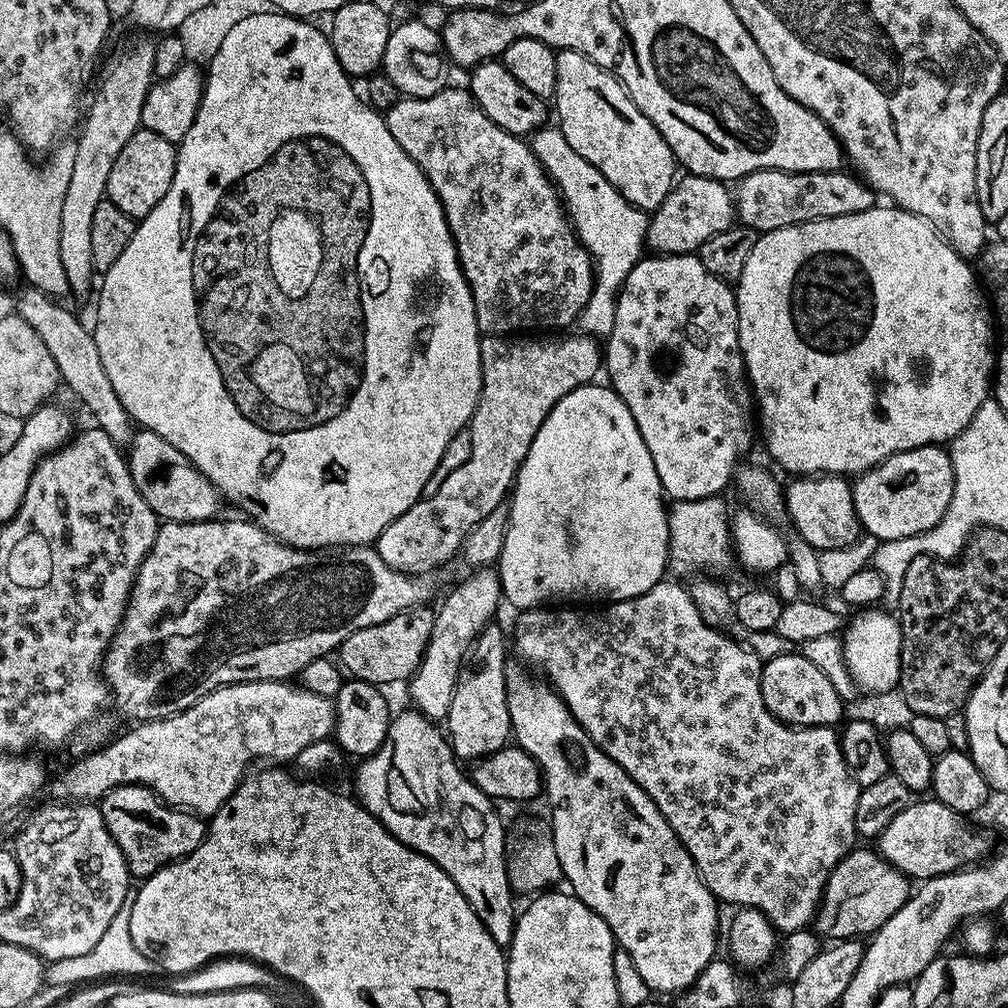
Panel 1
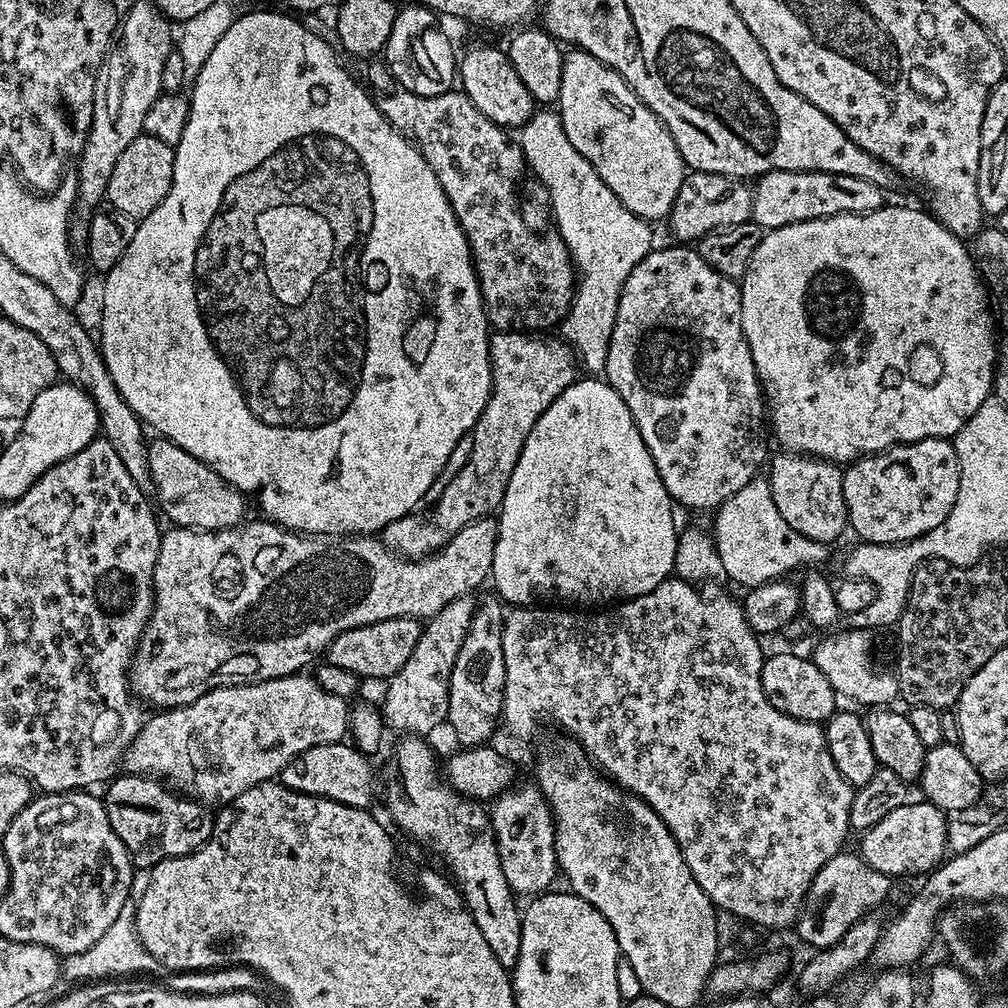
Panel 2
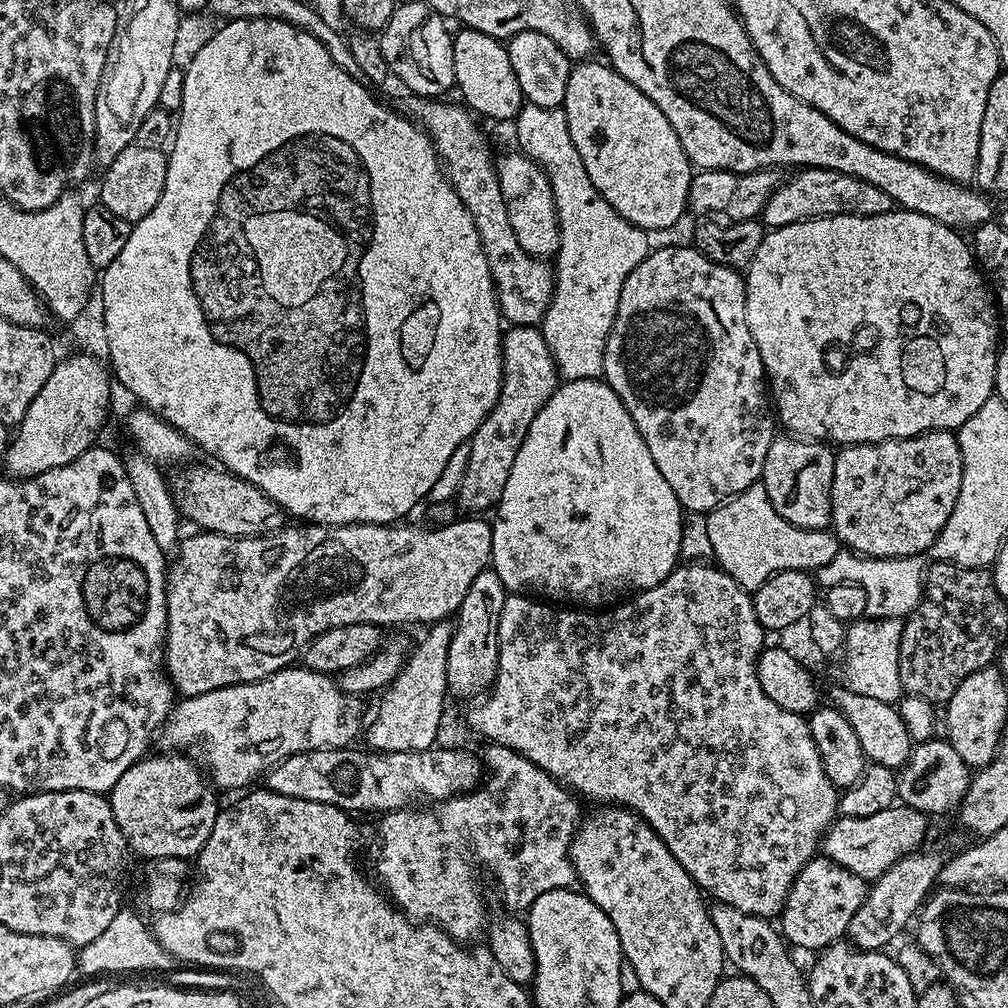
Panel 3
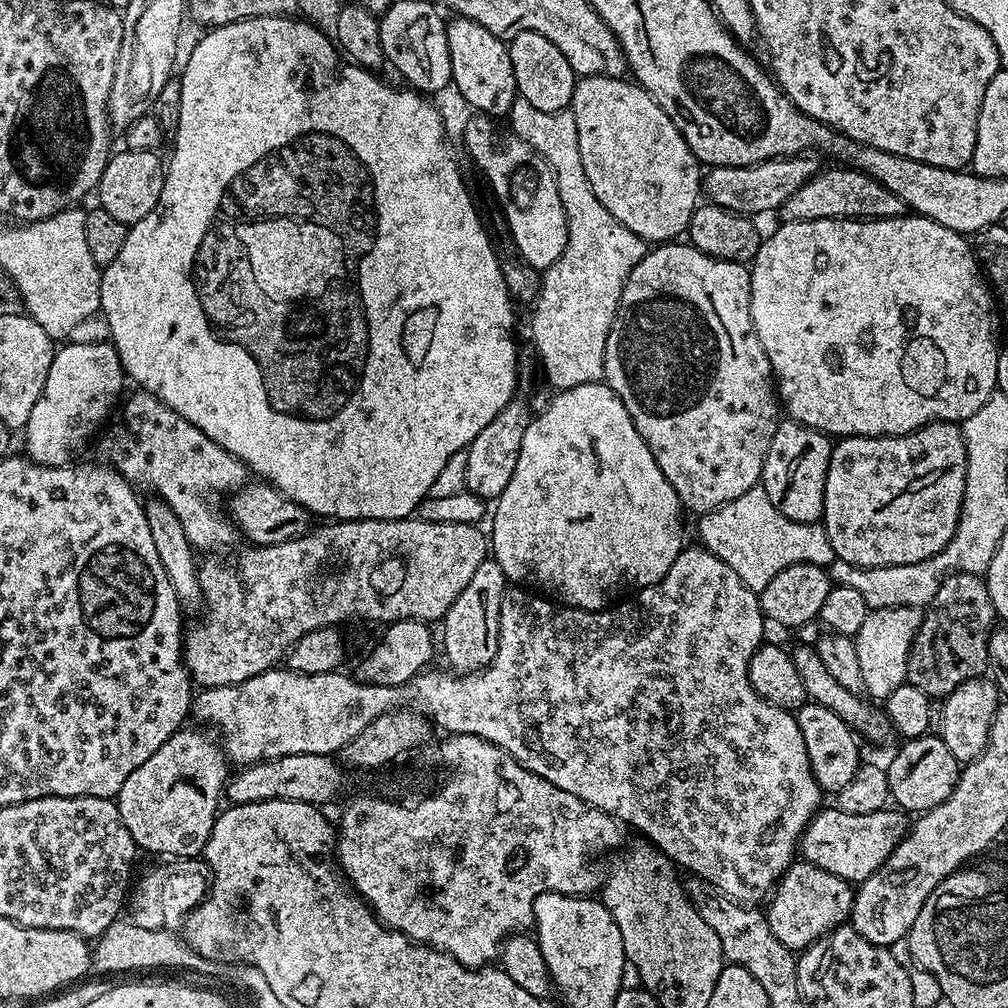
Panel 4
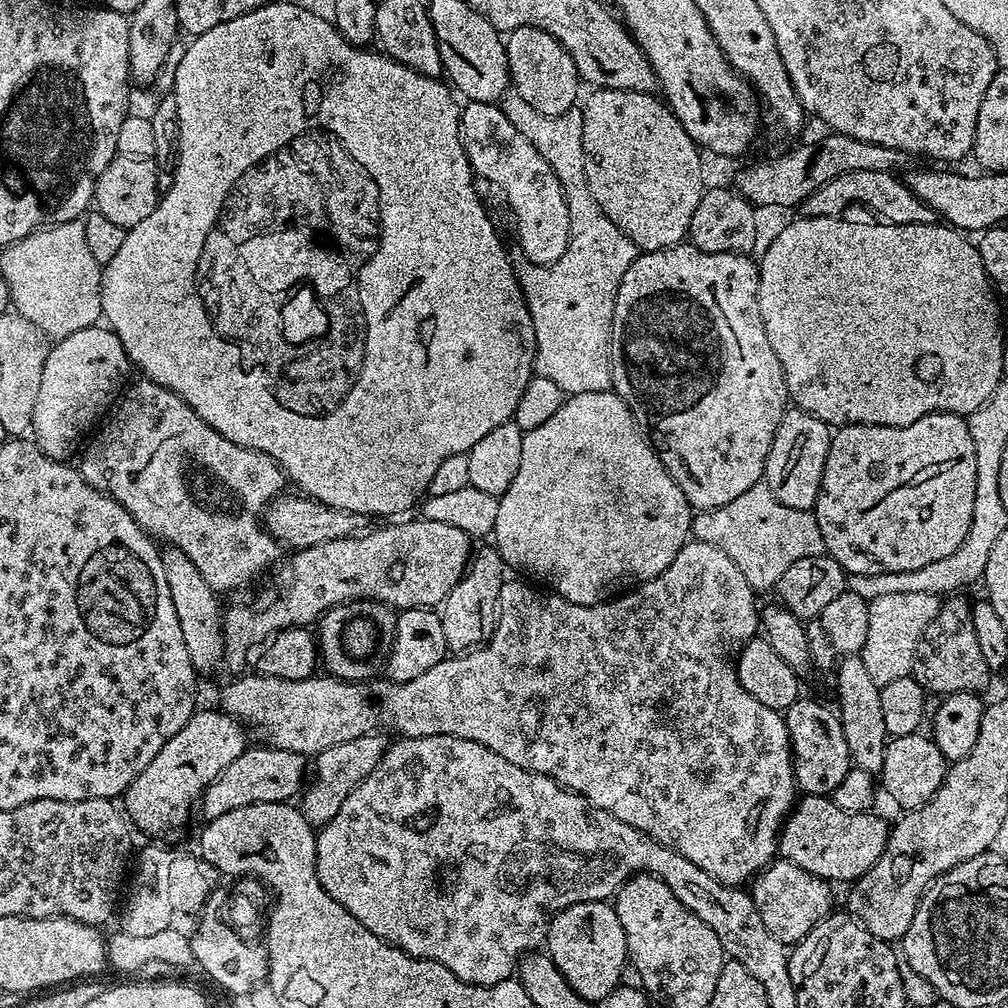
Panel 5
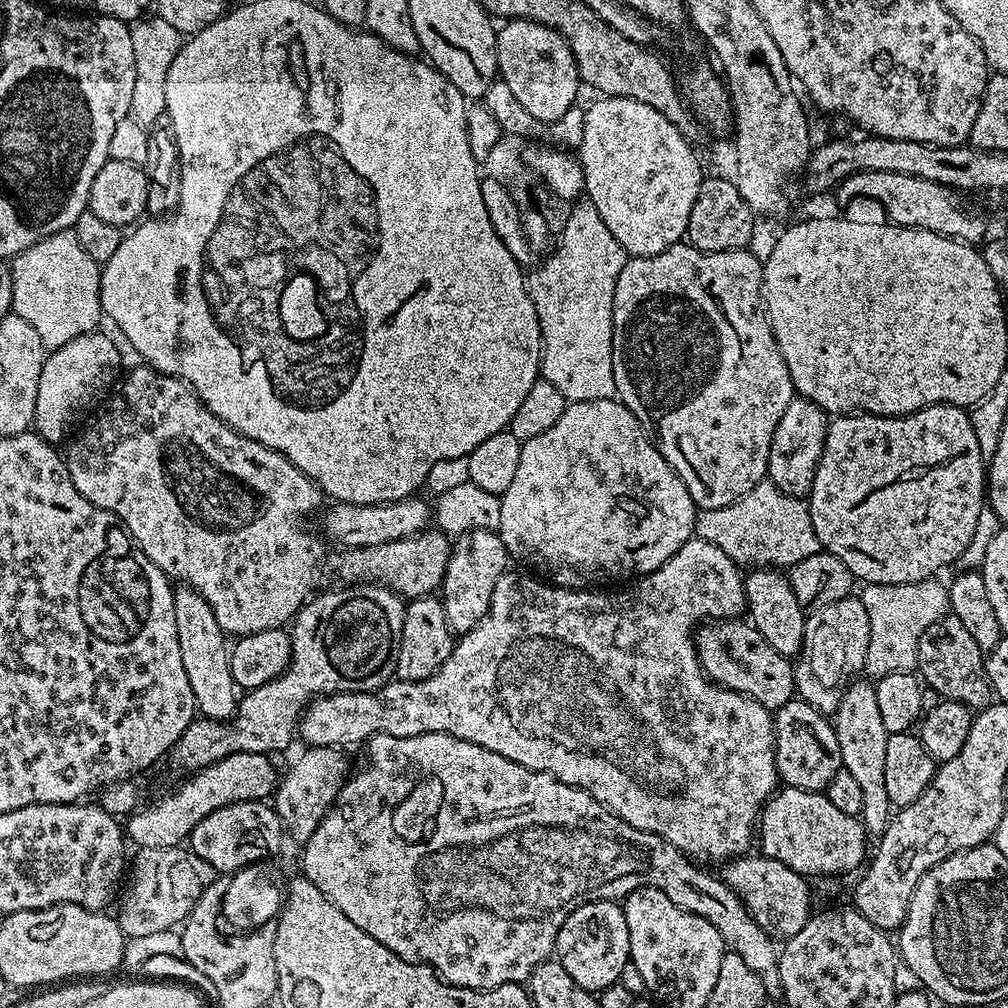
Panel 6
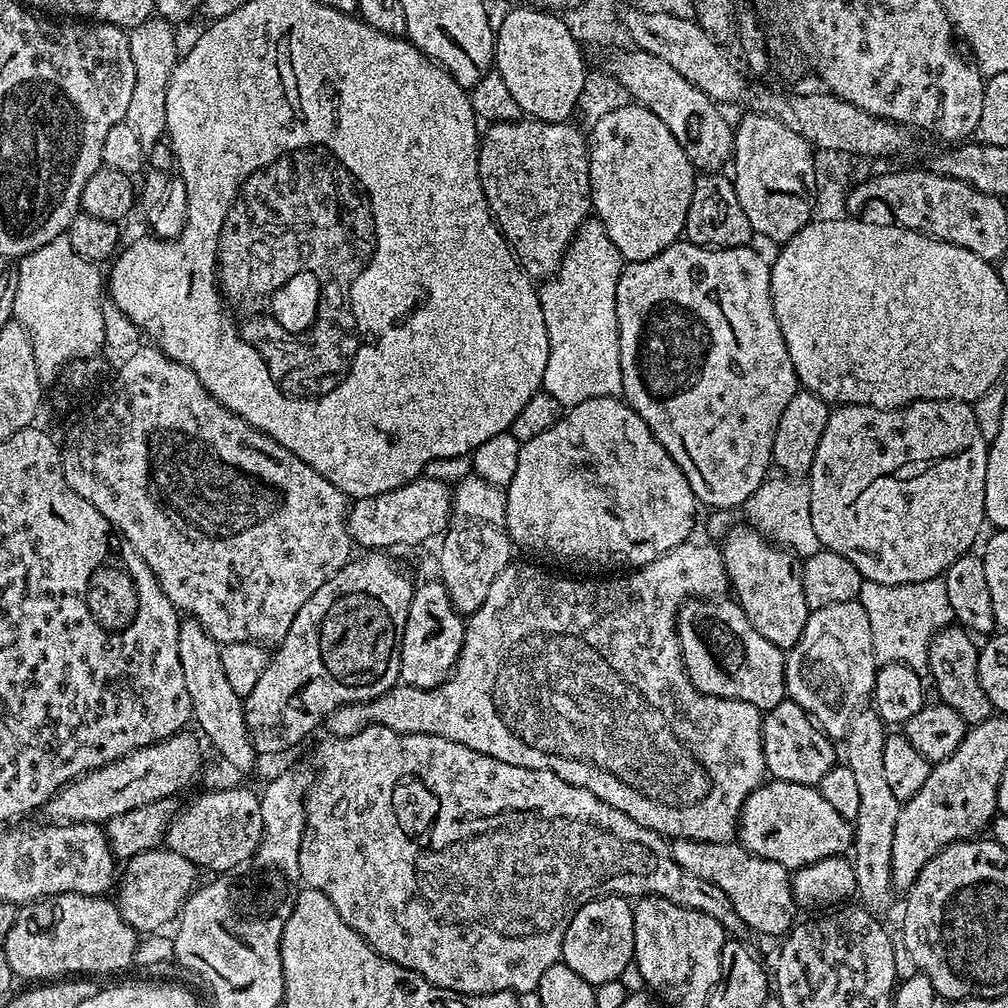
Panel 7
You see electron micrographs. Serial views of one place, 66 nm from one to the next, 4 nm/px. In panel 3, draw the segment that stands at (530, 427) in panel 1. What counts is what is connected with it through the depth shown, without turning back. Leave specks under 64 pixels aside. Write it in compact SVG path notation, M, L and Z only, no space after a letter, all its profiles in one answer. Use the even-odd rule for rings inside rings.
M509 327L503 333L500 345L504 371L502 386L498 402L489 410L488 417L482 426L478 426L469 443L469 464L455 495L461 509L491 509L500 503L502 490L506 490L506 478L510 478L510 466L514 466L514 458L518 458L526 430L530 430L530 422L534 422L538 410L542 410L558 387L556 363L539 327Z

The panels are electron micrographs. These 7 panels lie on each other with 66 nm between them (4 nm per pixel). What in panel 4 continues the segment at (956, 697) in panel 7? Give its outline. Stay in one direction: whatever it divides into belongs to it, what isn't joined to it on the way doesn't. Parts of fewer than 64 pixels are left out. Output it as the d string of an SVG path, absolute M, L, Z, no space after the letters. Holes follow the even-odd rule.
M953 572L938 586L938 594L923 609L924 617L912 649L908 655L907 683L918 686L930 698L943 698L951 694L955 688L962 686L962 682L983 677L988 671L986 646L988 636L992 632L998 617L992 599L988 593L988 586L983 575L975 572Z

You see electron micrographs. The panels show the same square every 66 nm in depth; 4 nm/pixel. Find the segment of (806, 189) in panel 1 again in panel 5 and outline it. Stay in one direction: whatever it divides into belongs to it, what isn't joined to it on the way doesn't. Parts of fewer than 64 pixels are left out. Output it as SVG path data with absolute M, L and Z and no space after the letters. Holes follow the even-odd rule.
M854 170L850 174L838 174L826 186L814 190L804 200L802 212L804 216L839 217L851 204L861 204L872 212L877 212L881 221L890 224L934 224L938 217L926 202L922 202L911 192L899 175L878 170Z

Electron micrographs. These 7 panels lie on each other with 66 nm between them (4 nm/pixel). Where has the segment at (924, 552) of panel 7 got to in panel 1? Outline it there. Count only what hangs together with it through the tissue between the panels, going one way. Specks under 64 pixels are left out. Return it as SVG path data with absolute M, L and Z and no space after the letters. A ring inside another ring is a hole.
M927 444L921 448L915 448L914 450L906 450L905 452L899 452L894 454L890 458L883 460L881 464L876 464L872 467L869 472L859 473L855 477L854 483L852 484L852 497L854 498L854 510L858 514L860 519L861 529L865 533L870 535L876 535L881 540L897 540L898 538L906 538L907 536L913 536L914 534L922 534L926 530L931 528L938 523L942 518L942 514L946 514L946 506L950 506L950 498L954 494L954 470L952 469L952 457L943 447Z

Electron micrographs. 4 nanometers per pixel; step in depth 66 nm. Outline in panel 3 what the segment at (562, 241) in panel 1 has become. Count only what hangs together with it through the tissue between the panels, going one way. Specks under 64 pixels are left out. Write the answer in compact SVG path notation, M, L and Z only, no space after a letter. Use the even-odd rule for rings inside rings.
M415 94L405 97L398 105L399 111L427 132L436 148L445 176L454 186L458 198L462 198L462 206L466 206L470 218L474 220L496 287L496 301L500 304L501 317L512 326L539 325L552 300L552 291L556 289L554 268L547 259L527 253L516 240L506 202L499 188L497 161L492 156L487 138L476 125L477 117L467 107L455 108L452 104L443 104L445 101L440 98L425 98Z

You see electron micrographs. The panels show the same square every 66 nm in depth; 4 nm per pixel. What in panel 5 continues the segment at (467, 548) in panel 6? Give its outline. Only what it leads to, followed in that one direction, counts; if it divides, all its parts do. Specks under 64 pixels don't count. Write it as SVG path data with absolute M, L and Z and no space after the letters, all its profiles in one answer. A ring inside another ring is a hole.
M488 546L479 552L480 549L471 557L464 577L446 594L438 608L442 634L446 634L446 646L452 654L463 654L487 644L500 617L500 591L506 579L506 565L495 547Z

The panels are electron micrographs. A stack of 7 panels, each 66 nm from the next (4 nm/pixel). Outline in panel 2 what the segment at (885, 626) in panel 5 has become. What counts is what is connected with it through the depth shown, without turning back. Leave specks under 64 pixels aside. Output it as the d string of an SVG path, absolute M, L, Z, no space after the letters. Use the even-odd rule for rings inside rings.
M844 628L836 632L832 630L828 636L813 652L810 652L812 659L826 674L826 682L836 691L837 697L849 700L849 705L868 704L869 709L888 706L899 697L898 682L891 671L883 672L878 665L872 661L872 636L873 633L866 629Z

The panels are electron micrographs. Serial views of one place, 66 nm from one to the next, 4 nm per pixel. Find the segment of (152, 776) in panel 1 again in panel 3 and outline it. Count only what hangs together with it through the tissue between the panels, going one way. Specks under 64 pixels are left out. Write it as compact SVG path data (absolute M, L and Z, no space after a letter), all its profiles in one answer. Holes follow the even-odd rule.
M289 666L253 684L235 684L206 694L183 697L173 707L158 736L164 739L168 747L165 749L187 754L195 760L201 769L206 770L207 779L217 789L247 789L252 786L247 784L254 783L259 776L261 779L268 769L288 756L323 748L349 747L359 732L361 735L365 723L364 708L360 704L363 704L361 697L343 692L331 675L312 672L303 666Z

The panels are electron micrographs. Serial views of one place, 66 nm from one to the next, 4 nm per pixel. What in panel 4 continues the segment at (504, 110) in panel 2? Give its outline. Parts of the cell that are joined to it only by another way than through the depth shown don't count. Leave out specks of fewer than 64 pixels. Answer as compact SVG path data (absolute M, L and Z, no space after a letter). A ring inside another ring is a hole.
M456 16L446 24L448 30L448 57L452 67L452 84L470 109L493 118L507 117L512 104L517 100L514 66L510 62L508 44L501 37L490 34L486 26Z

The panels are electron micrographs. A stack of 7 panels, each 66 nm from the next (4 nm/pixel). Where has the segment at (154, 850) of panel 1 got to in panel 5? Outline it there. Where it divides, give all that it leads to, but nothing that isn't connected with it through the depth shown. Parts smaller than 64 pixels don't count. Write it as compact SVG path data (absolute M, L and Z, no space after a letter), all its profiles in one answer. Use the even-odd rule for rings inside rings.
M223 710L215 711L193 712L186 726L182 726L182 730L154 754L154 762L150 762L124 792L122 808L127 819L146 835L160 836L171 824L182 823L191 814L192 803L203 797L210 782L214 782L214 778L218 778L218 774L249 747L250 740L244 737L245 729L240 721L233 720Z

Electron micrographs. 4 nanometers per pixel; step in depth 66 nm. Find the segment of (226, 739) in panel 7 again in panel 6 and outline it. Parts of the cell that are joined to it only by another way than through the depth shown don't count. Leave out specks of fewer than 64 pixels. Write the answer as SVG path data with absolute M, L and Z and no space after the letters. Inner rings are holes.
M187 586L173 591L174 618L178 631L178 644L181 651L182 666L194 691L197 711L209 720L229 721L238 710L237 689L230 674L230 651L226 634L218 626L213 608L196 591Z

